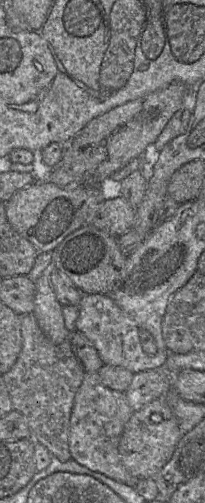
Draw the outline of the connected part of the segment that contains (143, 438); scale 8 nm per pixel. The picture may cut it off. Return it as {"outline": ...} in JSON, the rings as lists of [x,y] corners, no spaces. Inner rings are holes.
{"outline":[[[158,397],[136,410],[125,425],[118,452],[125,468],[138,479],[153,478],[171,459],[182,436],[177,418],[164,397]]]}

